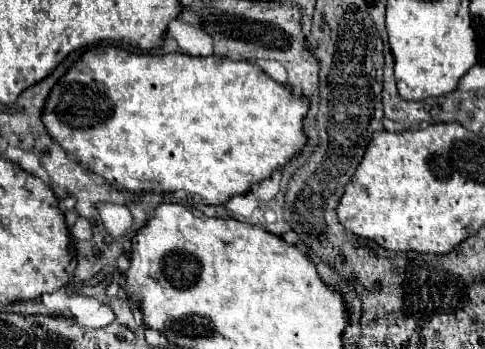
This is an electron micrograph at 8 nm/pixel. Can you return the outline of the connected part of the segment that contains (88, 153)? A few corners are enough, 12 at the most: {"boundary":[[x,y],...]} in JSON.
{"boundary":[[98,46],[50,136],[112,186],[220,206],[302,152],[246,60]]}

